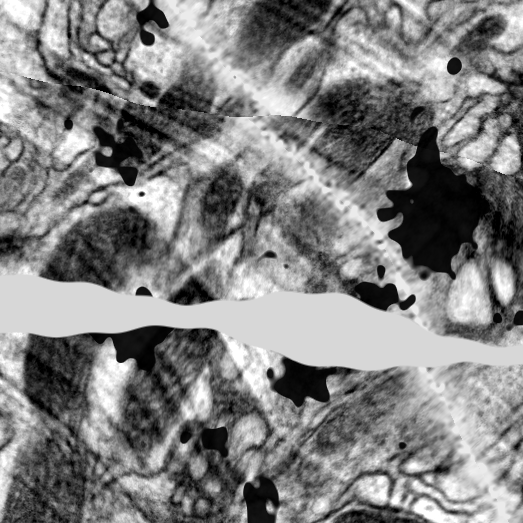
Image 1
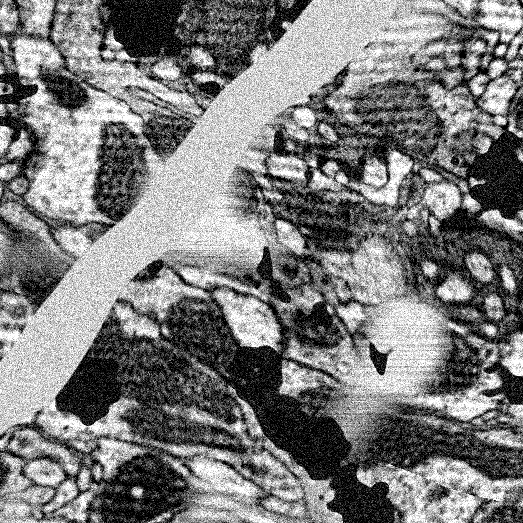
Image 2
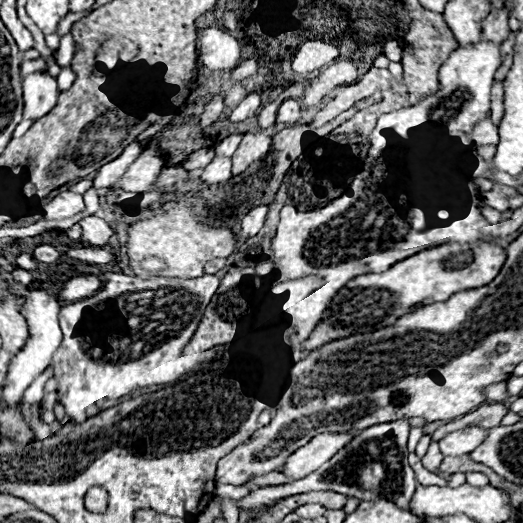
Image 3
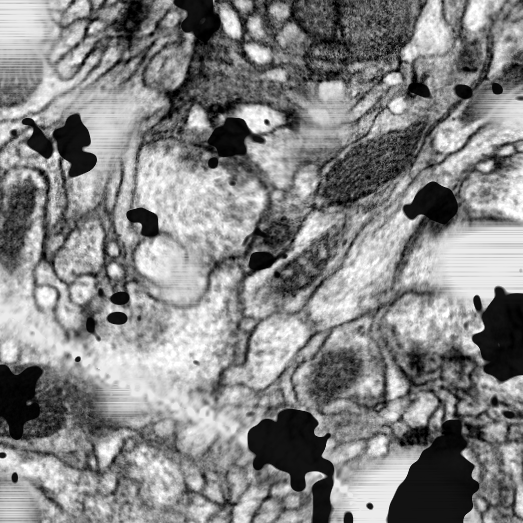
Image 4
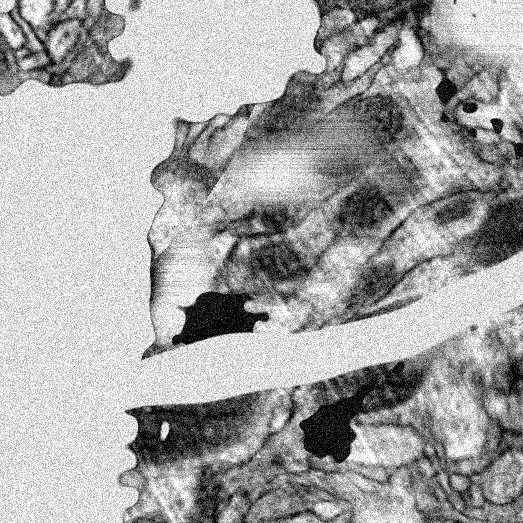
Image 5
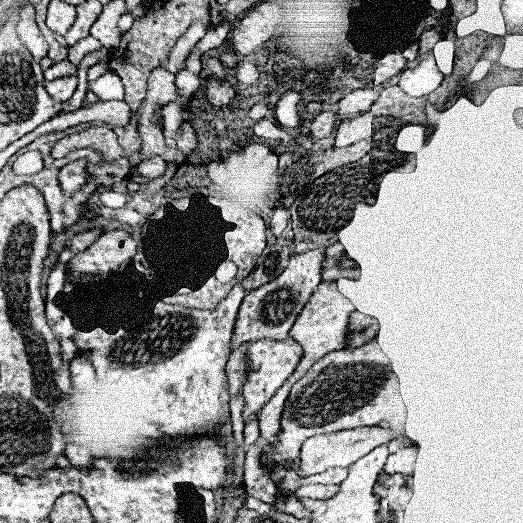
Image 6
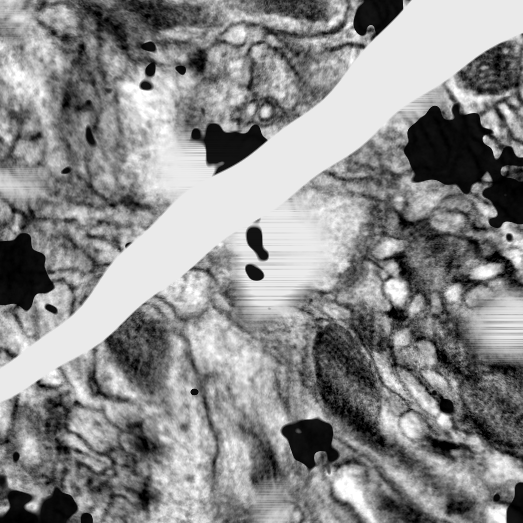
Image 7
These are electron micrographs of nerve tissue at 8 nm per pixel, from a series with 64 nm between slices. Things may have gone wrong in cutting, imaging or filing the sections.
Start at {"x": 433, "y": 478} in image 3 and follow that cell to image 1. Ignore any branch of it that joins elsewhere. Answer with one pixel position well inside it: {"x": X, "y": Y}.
{"x": 90, "y": 60}

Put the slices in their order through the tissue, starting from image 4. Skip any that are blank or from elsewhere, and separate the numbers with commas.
4, 7, 6, 5, 1, 3, 2

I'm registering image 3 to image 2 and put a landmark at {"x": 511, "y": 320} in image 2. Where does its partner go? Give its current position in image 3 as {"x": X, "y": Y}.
{"x": 37, "y": 287}

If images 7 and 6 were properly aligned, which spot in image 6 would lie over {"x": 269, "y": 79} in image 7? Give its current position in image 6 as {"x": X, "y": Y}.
{"x": 99, "y": 274}

